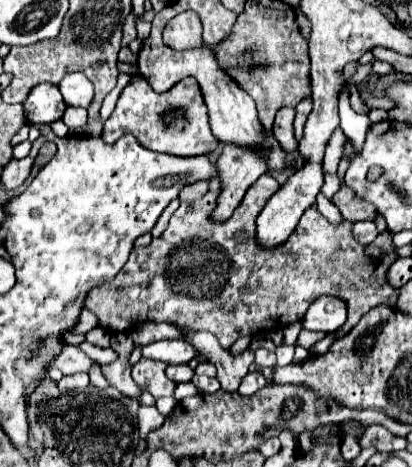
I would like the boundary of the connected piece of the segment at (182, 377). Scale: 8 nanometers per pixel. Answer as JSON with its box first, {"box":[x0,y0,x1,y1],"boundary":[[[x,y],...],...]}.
{"box":[165,365,193,383],"boundary":[[[169,365],[165,373],[173,383],[187,383],[193,377],[193,369],[189,369],[189,365]]]}

